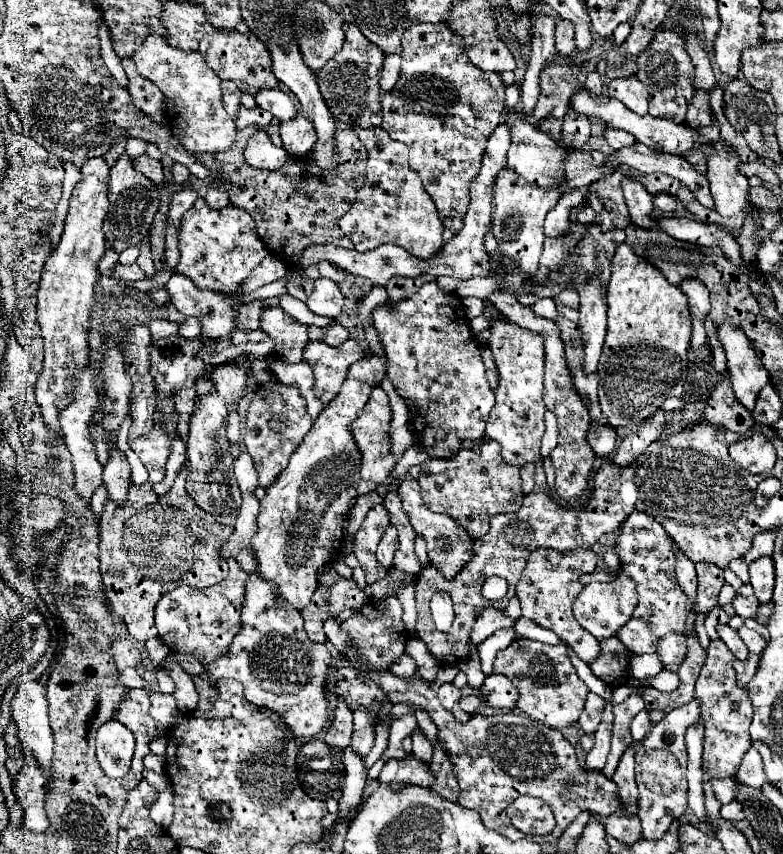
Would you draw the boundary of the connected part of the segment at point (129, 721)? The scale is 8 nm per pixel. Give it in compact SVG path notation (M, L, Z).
M126 689L122 705L118 707L118 721L128 727L136 737L136 753L132 761L132 771L142 777L142 757L150 753L148 743L158 737L158 725L148 715L150 699L142 689Z

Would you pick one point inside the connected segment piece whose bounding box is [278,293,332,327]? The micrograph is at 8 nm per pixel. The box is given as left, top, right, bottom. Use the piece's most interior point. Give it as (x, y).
(296, 309)

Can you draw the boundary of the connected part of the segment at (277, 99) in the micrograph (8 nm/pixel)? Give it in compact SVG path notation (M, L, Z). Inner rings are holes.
M278 87L274 89L262 89L254 95L256 99L256 105L260 109L266 109L270 111L278 121L290 121L292 117L296 117L296 105L294 105L294 99L280 91Z

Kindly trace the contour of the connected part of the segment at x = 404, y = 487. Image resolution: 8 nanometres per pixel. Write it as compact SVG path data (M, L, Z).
M404 479L400 483L400 487L398 487L398 495L402 499L406 515L410 517L414 533L426 541L430 565L434 565L446 579L454 579L454 575L458 575L458 571L462 571L462 567L472 559L472 543L474 543L474 539L462 527L458 527L458 523L454 523L448 515L432 513L422 503L420 485L418 485L416 479Z

